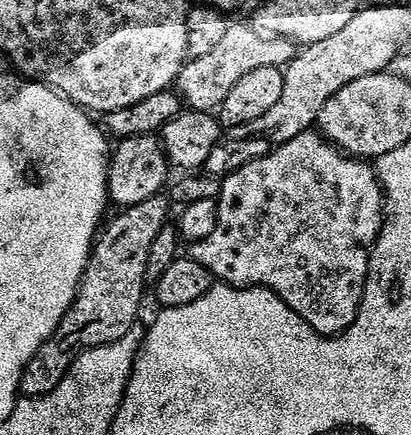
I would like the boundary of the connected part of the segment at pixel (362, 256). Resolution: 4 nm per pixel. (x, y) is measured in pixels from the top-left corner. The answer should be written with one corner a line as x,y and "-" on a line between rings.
315,130
306,131
303,135
291,139
289,143
277,146
269,155
264,155
261,159
250,159
239,169
223,176
221,183
224,184
220,187
220,195
218,194
220,204
218,225
214,229
214,233
210,233
210,237
206,237
206,241
191,244
190,257
201,263
212,274
213,280
219,281
221,284
241,289
265,287
267,291
273,291
279,299
286,301
286,305
290,309
294,309
294,313
298,313
298,317
302,317
302,321
306,321
320,335
329,337
343,335
355,325
361,314
360,303
364,299
364,286
368,283
372,250
376,247
386,218
386,192
377,168
371,162
345,155
340,148
329,143

